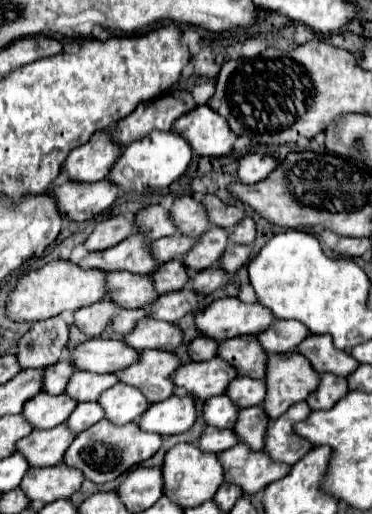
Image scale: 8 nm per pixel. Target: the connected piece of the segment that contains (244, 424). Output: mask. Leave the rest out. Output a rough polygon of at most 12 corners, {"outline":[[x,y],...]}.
{"outline":[[262,406],[244,408],[234,430],[262,450],[268,422]]}

